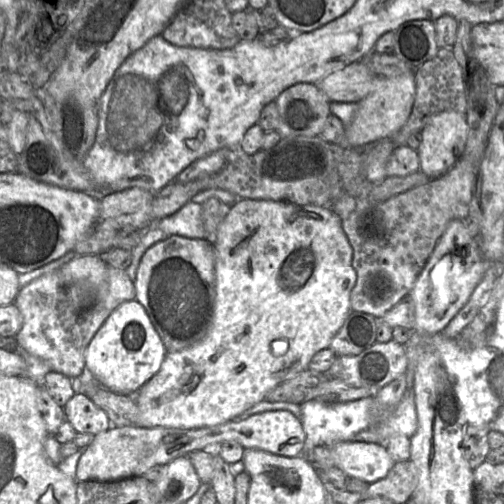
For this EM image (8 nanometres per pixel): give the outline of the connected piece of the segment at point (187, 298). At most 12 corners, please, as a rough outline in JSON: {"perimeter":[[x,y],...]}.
{"perimeter":[[167,237],[133,283],[168,353],[207,335],[210,241]]}

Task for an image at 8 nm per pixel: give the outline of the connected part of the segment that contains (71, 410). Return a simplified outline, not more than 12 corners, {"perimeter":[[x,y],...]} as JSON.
{"perimeter":[[84,394],[63,407],[77,433],[95,436],[111,427],[107,414]]}

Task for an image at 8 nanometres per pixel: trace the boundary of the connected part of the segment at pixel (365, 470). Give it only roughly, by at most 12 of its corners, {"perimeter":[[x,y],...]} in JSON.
{"perimeter":[[338,442],[335,466],[368,484],[395,462],[385,444]]}

